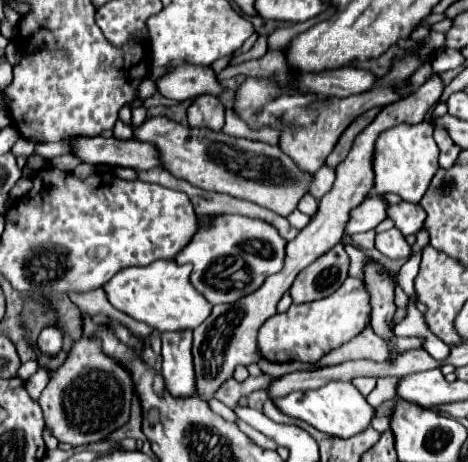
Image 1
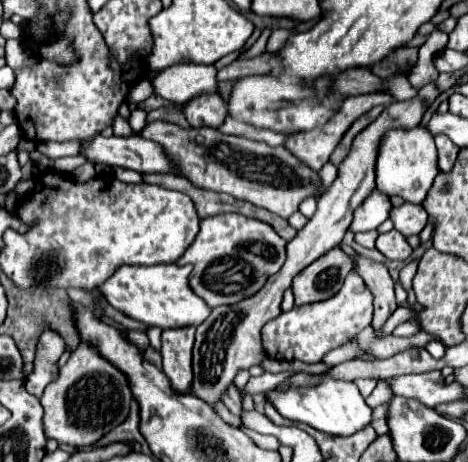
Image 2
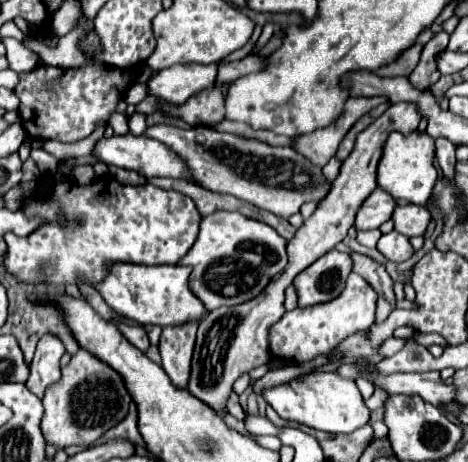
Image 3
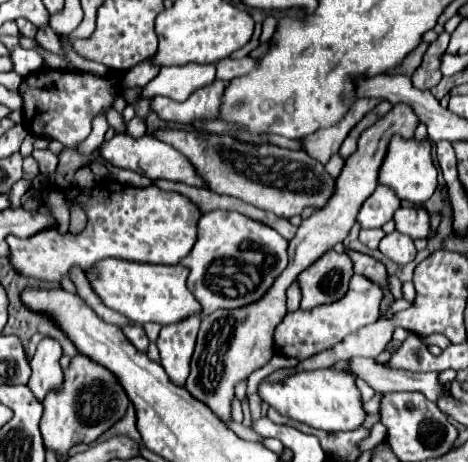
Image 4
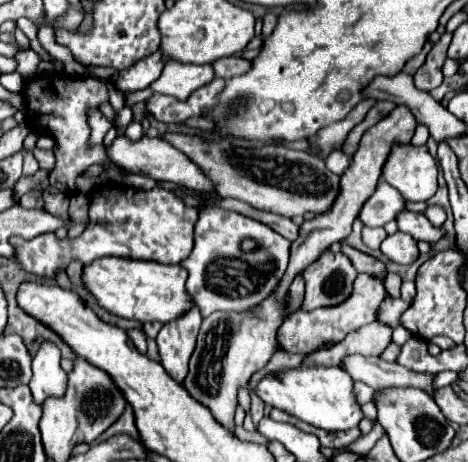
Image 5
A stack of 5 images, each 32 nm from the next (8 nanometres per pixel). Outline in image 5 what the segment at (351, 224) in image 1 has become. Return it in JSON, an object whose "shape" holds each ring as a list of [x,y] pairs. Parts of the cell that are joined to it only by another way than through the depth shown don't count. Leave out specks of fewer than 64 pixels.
{"shape":[[[380,180],[376,192],[364,202],[358,218],[362,220],[364,226],[376,228],[376,226],[384,226],[386,222],[394,220],[396,212],[400,210],[404,210],[404,200],[392,186]]]}

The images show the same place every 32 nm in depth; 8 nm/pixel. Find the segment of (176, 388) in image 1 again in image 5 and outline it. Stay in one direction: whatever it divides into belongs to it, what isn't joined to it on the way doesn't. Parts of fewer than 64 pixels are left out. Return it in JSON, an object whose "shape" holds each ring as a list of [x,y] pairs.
{"shape":[[[194,308],[192,314],[174,320],[172,324],[164,324],[156,338],[160,350],[160,364],[178,384],[182,384],[188,374],[188,360],[194,352],[200,322],[202,316],[198,308]]]}

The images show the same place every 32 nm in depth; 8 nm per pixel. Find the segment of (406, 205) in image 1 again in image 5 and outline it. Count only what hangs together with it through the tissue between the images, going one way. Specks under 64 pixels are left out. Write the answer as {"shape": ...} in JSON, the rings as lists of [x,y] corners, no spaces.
{"shape":[[[402,210],[396,216],[398,230],[404,234],[410,234],[414,240],[426,240],[426,242],[436,242],[442,238],[442,230],[434,228],[430,220],[426,218],[424,212],[412,212],[412,210]]]}

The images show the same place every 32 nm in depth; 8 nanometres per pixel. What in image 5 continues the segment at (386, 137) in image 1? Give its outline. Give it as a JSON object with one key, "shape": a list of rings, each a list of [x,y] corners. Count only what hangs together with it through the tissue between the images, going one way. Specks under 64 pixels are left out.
{"shape":[[[394,144],[382,168],[382,180],[394,186],[408,202],[426,202],[438,188],[438,166],[428,146]]]}

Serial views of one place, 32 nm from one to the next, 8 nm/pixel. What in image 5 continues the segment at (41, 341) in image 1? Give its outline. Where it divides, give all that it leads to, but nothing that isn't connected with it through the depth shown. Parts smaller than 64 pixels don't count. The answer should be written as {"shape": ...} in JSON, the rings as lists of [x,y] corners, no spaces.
{"shape":[[[44,340],[32,358],[32,396],[42,404],[48,396],[60,396],[66,388],[66,372],[60,366],[60,348],[54,342]]]}

